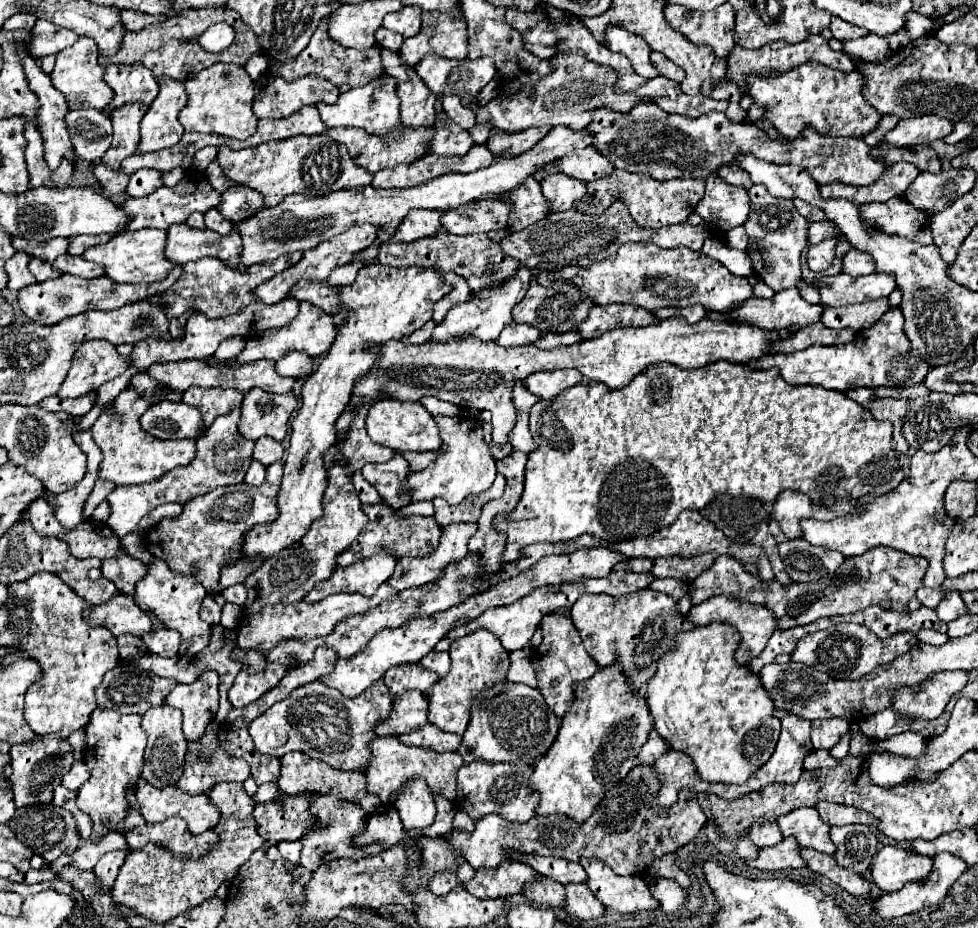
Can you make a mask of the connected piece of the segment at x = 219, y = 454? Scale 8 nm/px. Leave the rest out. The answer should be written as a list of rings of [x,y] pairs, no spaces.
[[[238,407],[232,409],[232,413],[228,413],[228,415],[218,417],[208,427],[208,431],[200,439],[196,439],[196,457],[192,459],[190,465],[176,467],[176,469],[168,471],[162,479],[156,479],[152,483],[116,487],[108,495],[108,503],[110,503],[112,513],[106,521],[106,525],[112,529],[112,533],[118,535],[118,537],[124,537],[124,535],[132,533],[138,527],[138,521],[162,503],[184,505],[190,499],[194,499],[196,495],[204,495],[204,493],[208,493],[216,487],[242,483],[244,475],[250,467],[250,461],[252,461],[254,441],[248,441],[238,433],[238,419],[240,419],[240,409]]]

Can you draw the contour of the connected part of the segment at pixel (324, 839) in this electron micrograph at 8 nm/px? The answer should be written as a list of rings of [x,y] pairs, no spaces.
[[[310,791],[312,795],[312,803],[308,807],[308,811],[314,813],[316,817],[316,827],[312,831],[304,833],[304,839],[300,839],[302,843],[302,861],[300,865],[308,871],[318,869],[322,863],[328,863],[332,859],[364,859],[368,855],[378,855],[378,851],[384,851],[386,847],[382,843],[370,843],[364,847],[356,847],[352,843],[352,839],[356,835],[360,835],[366,827],[368,821],[368,813],[354,801],[338,801],[334,795],[328,793],[320,793],[320,791]]]

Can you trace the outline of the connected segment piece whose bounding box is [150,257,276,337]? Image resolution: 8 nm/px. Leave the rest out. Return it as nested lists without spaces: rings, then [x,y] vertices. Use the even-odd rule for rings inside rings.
[[[200,259],[184,265],[182,277],[174,283],[172,289],[164,291],[162,295],[150,297],[152,303],[164,303],[168,305],[168,319],[170,319],[170,333],[172,337],[180,337],[180,327],[176,323],[176,317],[182,315],[188,309],[204,313],[208,319],[224,319],[228,315],[234,315],[236,311],[244,311],[250,303],[258,301],[254,295],[254,289],[276,275],[274,271],[276,263],[264,263],[264,265],[252,265],[246,271],[236,271],[234,267],[228,267],[222,259]],[[268,267],[272,267],[268,271]]]

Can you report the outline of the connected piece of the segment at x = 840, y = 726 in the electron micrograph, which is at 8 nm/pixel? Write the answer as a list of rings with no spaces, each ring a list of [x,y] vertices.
[[[816,719],[811,723],[813,747],[834,747],[842,733],[848,731],[846,719]]]

